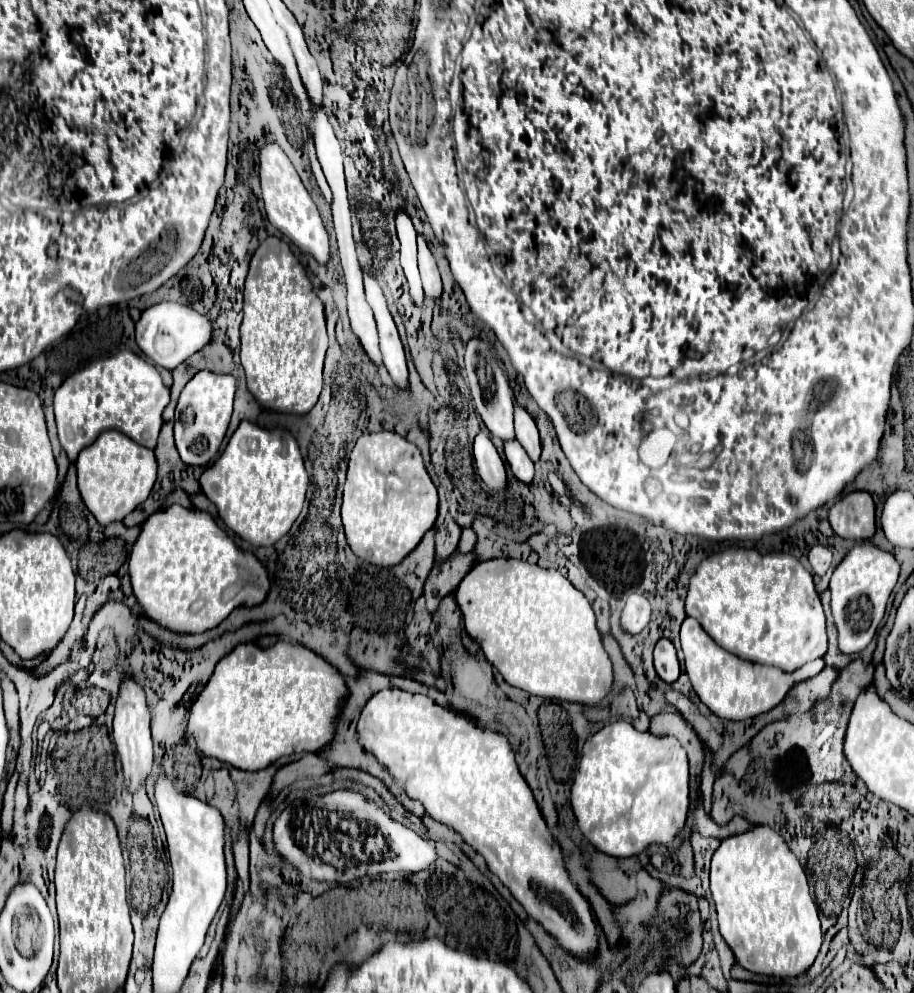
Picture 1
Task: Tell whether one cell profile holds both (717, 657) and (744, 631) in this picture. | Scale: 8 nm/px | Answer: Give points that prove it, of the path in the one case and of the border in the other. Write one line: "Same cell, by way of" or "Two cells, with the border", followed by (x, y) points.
Two cells, with the border (687, 616), (696, 619), (720, 647), (754, 663), (778, 667), (778, 669), (782, 669), (786, 673), (793, 673), (806, 663), (819, 658)

